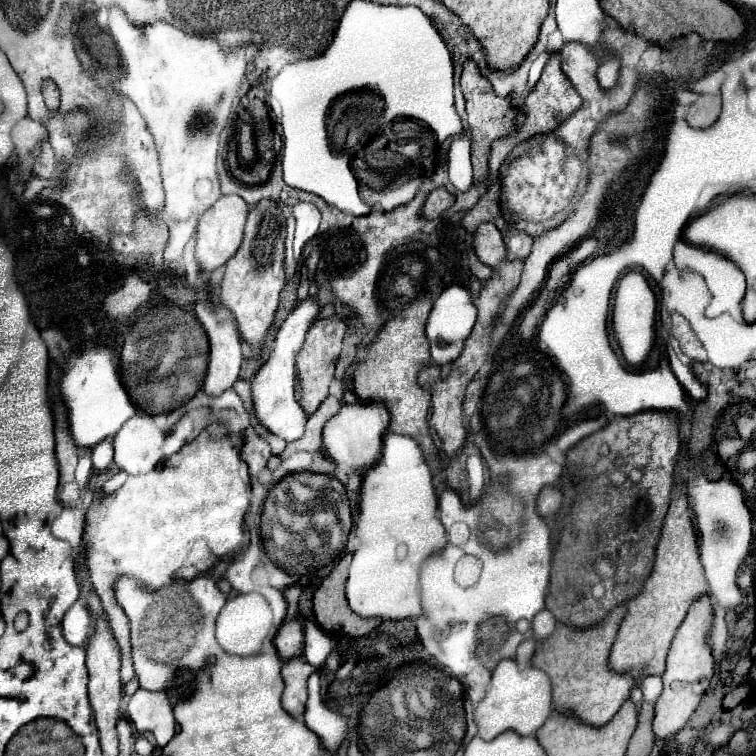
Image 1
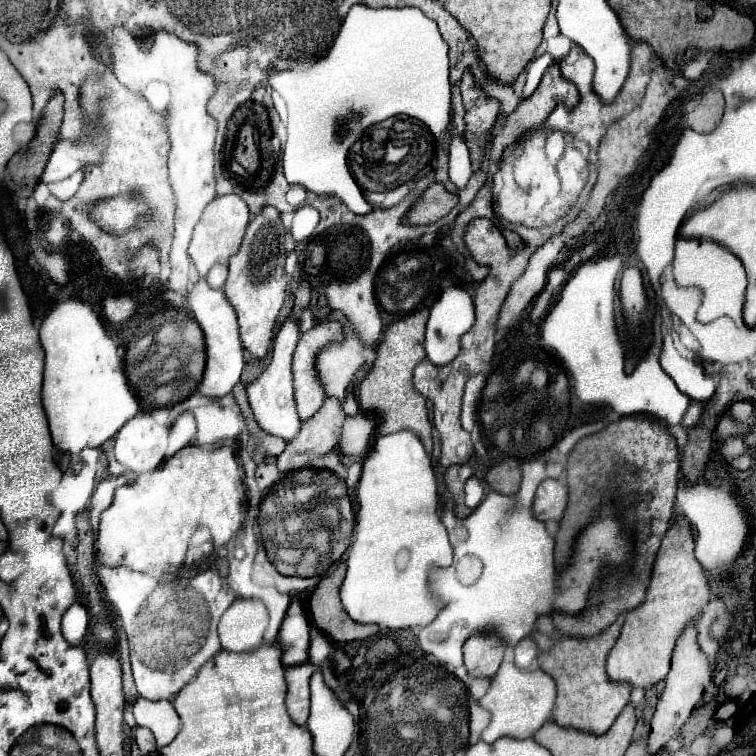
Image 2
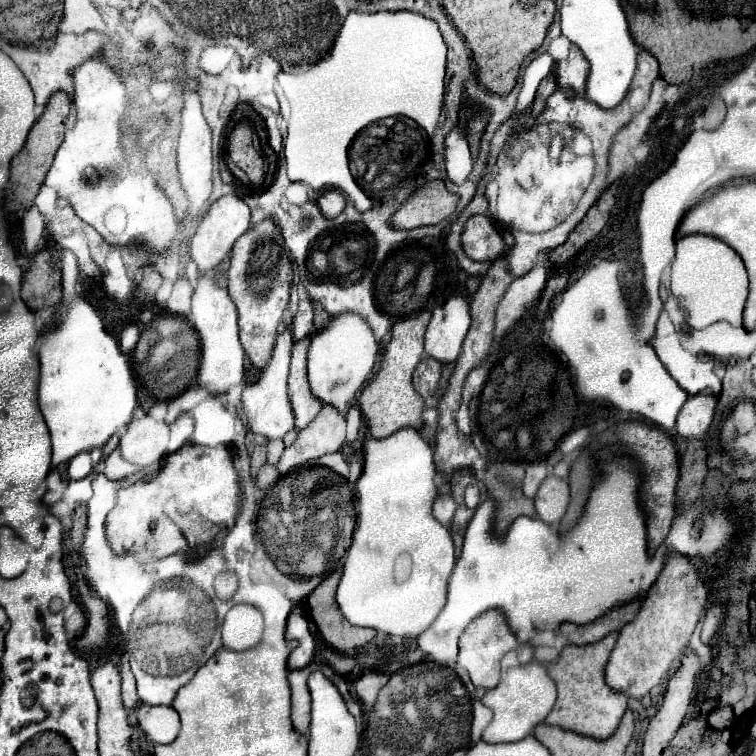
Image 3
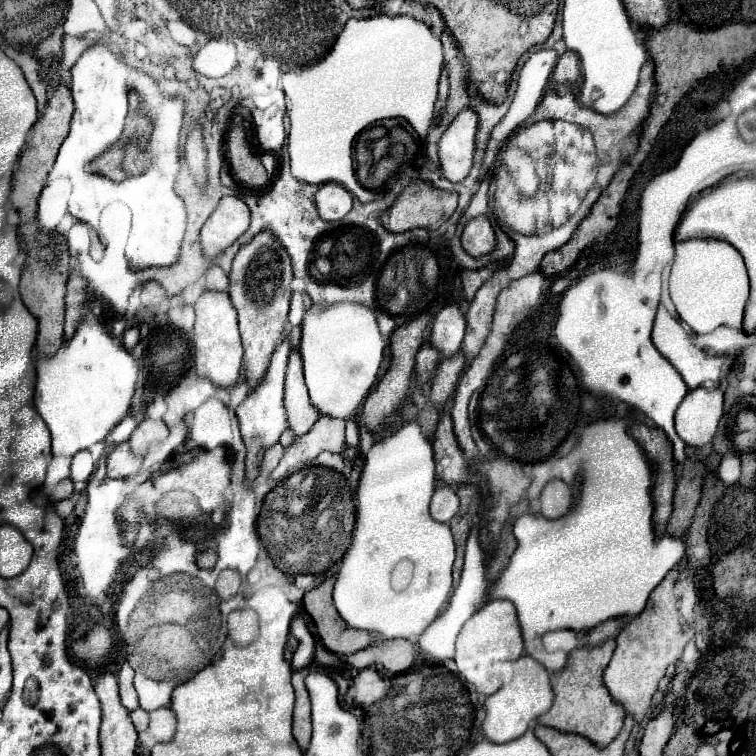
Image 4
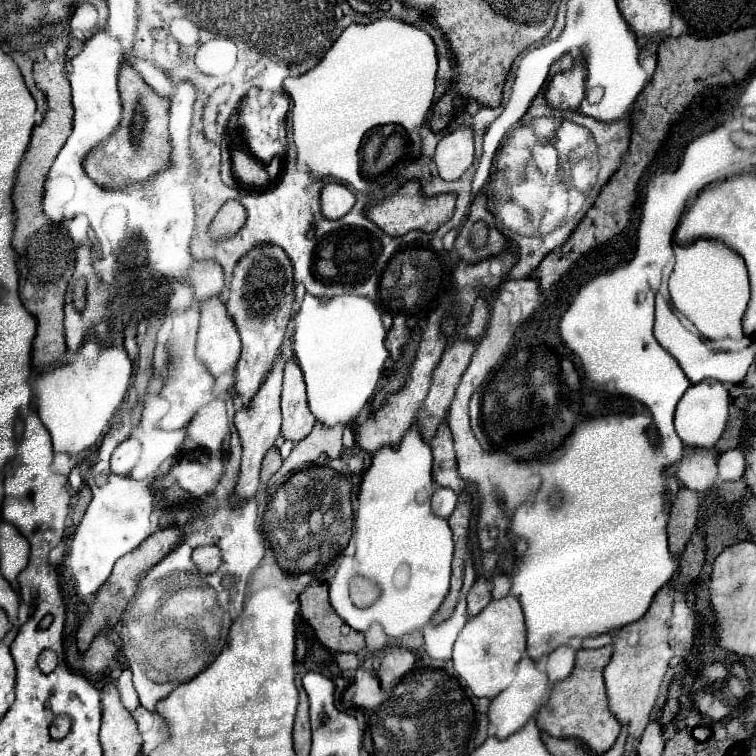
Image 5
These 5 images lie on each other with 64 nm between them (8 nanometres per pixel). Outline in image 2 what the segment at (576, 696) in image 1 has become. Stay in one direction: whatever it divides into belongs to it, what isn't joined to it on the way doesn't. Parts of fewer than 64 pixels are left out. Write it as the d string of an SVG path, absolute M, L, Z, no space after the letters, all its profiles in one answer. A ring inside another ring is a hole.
M620 616L608 630L594 638L566 638L562 636L550 652L538 654L538 664L544 672L548 672L556 682L556 704L552 710L552 720L564 728L576 728L590 734L606 734L622 708L630 702L630 690L624 684L610 682L606 676L606 658L610 648L614 646L624 616Z

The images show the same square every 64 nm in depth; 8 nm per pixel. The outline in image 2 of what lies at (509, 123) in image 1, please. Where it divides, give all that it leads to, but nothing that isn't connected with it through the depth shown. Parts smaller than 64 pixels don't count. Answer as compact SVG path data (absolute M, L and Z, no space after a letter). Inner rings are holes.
M466 72L460 82L462 100L464 100L464 140L468 142L470 156L472 156L472 168L478 170L484 160L484 148L488 144L488 134L496 122L498 114L498 102L488 98L482 90L472 84L472 74Z

